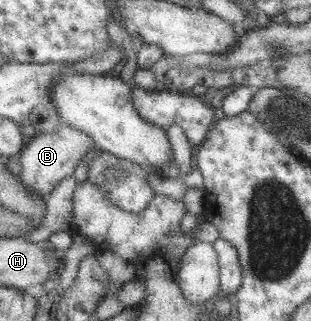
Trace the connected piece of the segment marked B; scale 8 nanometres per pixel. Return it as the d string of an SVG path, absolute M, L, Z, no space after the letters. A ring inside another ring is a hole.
M60 124L52 133L36 134L35 138L22 148L19 155L18 178L24 184L24 188L36 192L42 200L45 200L55 189L56 183L65 177L72 176L82 155L90 150L92 145L95 145L92 138L68 124Z

